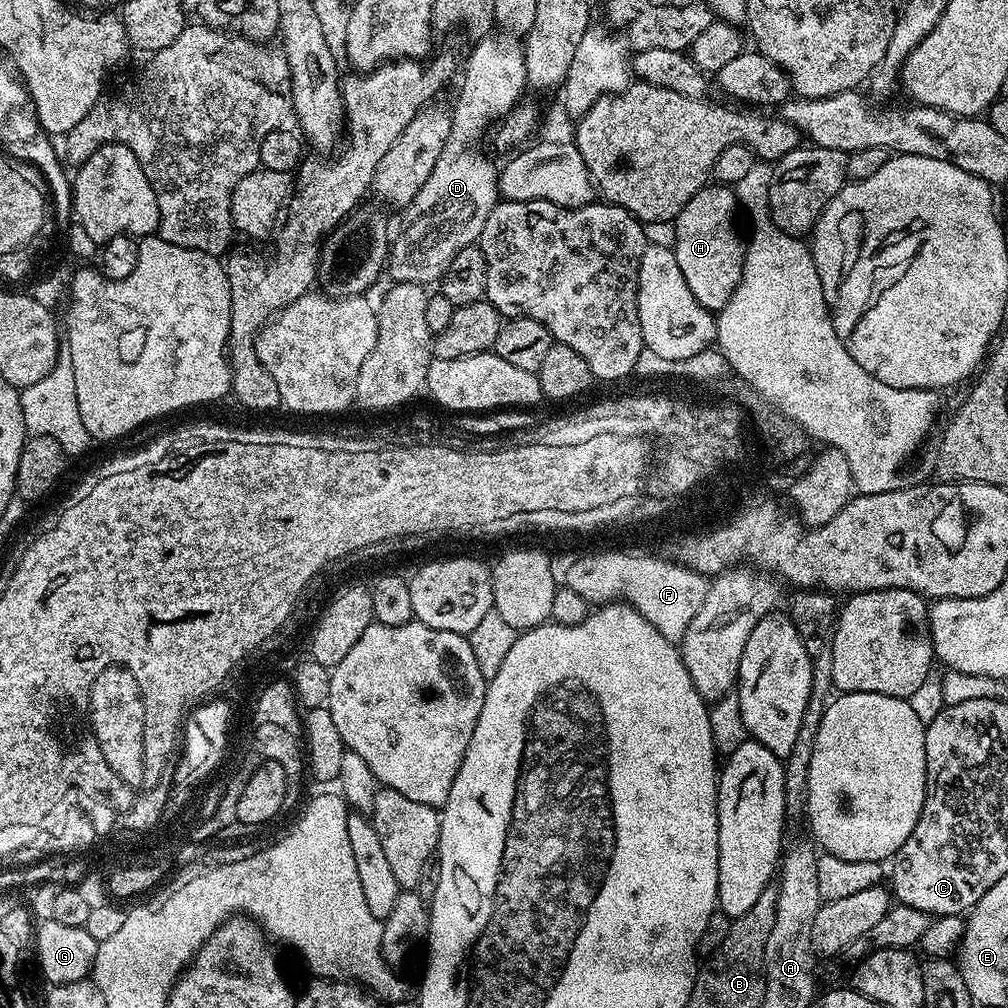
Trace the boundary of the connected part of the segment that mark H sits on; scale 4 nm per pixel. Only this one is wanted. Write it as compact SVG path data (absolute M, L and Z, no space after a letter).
M712 182L698 190L698 194L694 194L694 198L686 202L686 206L682 206L674 221L676 225L674 251L678 258L678 270L682 270L686 286L690 286L690 292L698 298L700 305L709 310L724 310L729 307L734 290L740 285L744 273L746 248L742 240L740 244L739 238L736 237L736 228L732 225L736 220L736 208L738 209L738 201L735 191L719 182Z

